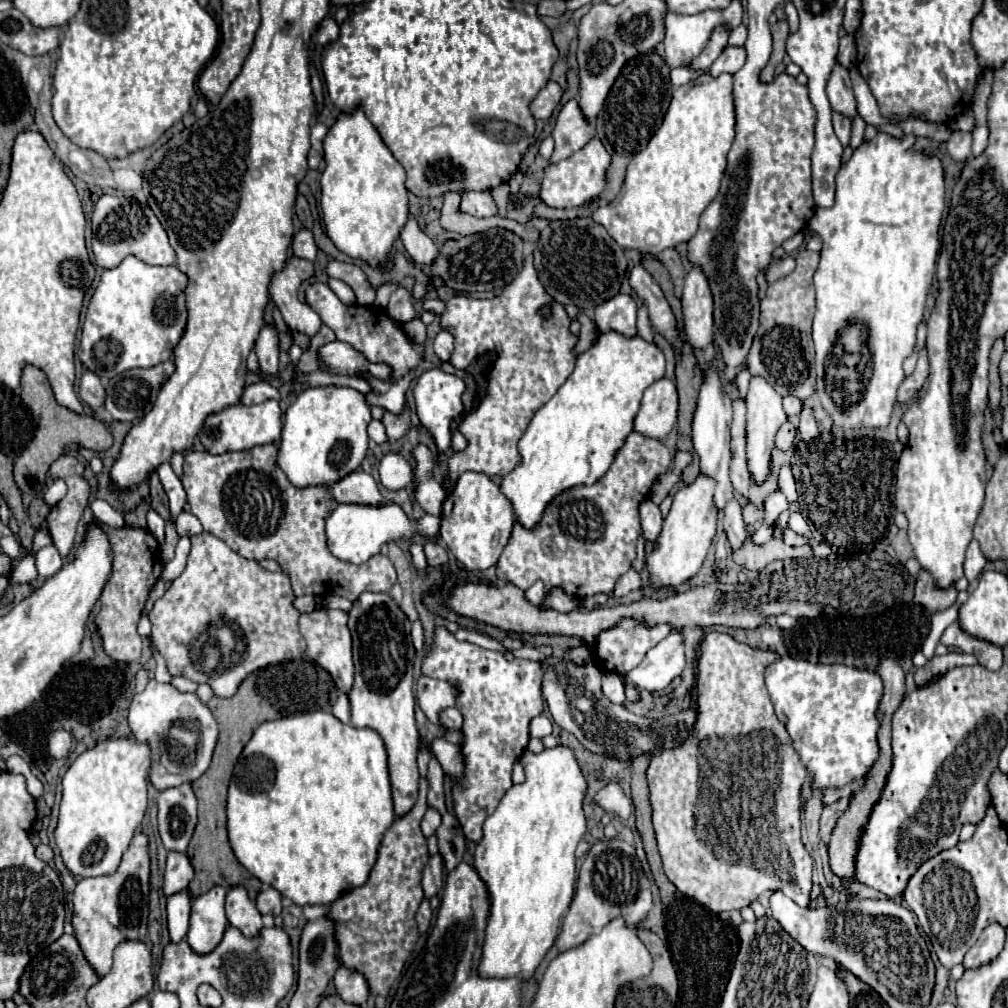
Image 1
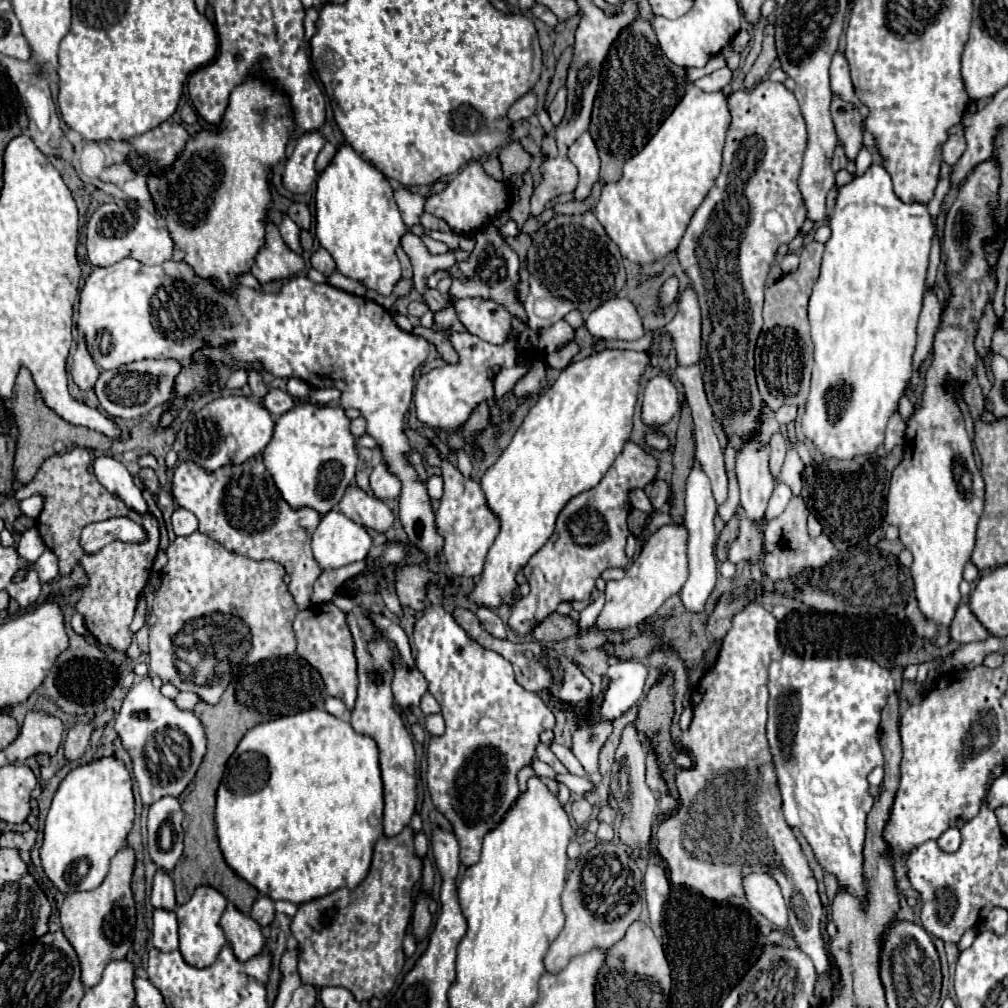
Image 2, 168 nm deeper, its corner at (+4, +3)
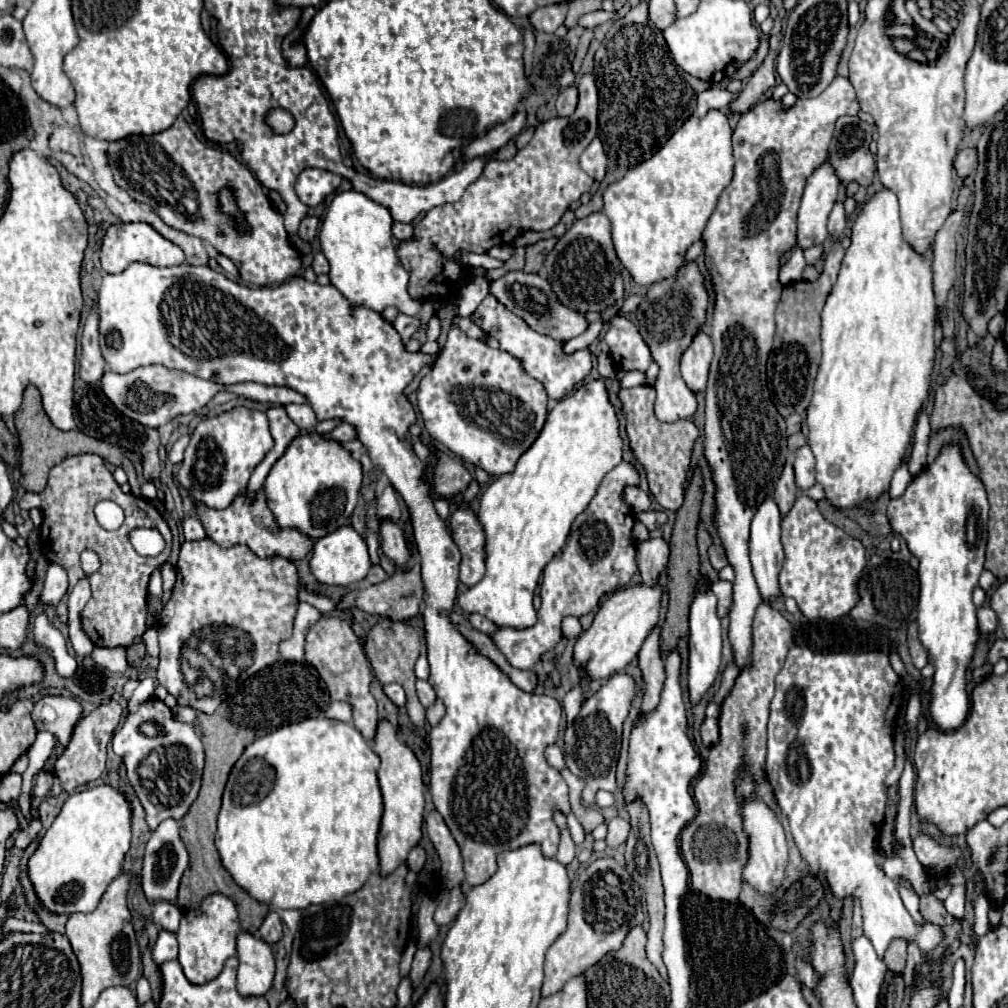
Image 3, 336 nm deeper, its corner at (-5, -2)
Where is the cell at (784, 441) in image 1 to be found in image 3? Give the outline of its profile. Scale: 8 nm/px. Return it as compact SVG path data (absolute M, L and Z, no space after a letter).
M791 463L785 465L785 469L775 485L773 499L781 511L781 517L785 517L785 513L789 513L789 509L793 507L793 501L797 499L797 485L795 485L795 475L793 475Z

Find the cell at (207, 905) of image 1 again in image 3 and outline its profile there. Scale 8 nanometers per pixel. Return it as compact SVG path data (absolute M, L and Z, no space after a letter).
M209 895L201 903L197 911L185 911L181 917L181 925L177 931L177 941L179 941L179 965L187 977L189 983L193 985L203 985L213 981L225 961L235 955L235 943L237 943L237 933L241 931L239 919L237 919L237 909L233 901L225 895Z

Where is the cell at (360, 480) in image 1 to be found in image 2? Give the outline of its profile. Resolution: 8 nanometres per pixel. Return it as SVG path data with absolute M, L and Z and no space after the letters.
M358 484L348 486L348 492L344 492L338 506L354 522L378 532L386 532L394 524L394 514L386 506L386 502L376 496L370 496Z

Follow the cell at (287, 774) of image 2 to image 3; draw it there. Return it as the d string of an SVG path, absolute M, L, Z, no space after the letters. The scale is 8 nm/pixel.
M327 717L303 719L299 723L285 725L265 737L255 739L243 751L239 761L233 765L223 793L223 807L219 811L217 837L215 837L215 845L221 855L223 867L229 871L233 881L237 881L237 885L241 885L241 889L245 889L253 899L261 903L269 903L271 907L279 907L279 909L307 909L309 905L333 903L349 893L355 893L369 879L371 873L379 871L377 833L379 833L379 821L383 813L383 799L377 783L377 769L379 769L379 757L373 753L373 749L363 739L363 735L351 723L343 723L337 719L327 719Z

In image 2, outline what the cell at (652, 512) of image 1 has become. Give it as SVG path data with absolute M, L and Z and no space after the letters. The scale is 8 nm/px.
M632 490L630 492L630 502L632 502L634 508L638 508L638 510L642 510L646 514L652 514L654 512L654 508L652 508L648 496L644 494L644 490Z

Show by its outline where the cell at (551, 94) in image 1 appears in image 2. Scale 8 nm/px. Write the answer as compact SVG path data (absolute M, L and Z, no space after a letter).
M528 92L526 96L522 96L520 100L516 100L512 104L512 108L508 110L508 118L512 122L518 122L518 120L528 120L534 112L536 112L536 106L538 106L538 96L534 92Z

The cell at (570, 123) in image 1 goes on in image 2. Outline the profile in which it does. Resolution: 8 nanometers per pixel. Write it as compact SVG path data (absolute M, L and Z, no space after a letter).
M560 88L548 108L548 114L550 114L550 120L552 124L560 124L560 120L564 118L564 112L566 112L566 88Z

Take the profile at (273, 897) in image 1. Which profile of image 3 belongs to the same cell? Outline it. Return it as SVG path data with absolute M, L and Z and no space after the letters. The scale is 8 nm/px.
M271 911L267 917L265 917L265 921L263 921L263 925L261 925L261 929L259 929L259 935L261 935L261 939L265 941L265 943L277 943L279 939L281 939L281 919L279 919L279 915L275 913L275 911Z

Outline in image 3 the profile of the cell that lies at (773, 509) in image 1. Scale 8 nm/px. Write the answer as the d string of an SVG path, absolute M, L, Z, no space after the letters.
M803 445L795 451L793 455L793 469L795 469L795 479L797 479L797 487L809 489L815 485L815 461L813 461L813 453L809 449L809 445Z

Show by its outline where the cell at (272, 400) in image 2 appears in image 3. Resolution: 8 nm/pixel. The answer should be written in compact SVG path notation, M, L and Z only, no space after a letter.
M303 403L303 405L287 405L285 411L287 411L287 415L291 417L291 421L299 429L303 429L303 431L313 431L315 429L317 417L315 417L311 405L307 405L307 403Z

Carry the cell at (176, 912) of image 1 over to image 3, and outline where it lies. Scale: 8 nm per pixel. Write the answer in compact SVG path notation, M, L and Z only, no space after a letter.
M161 931L153 949L151 949L151 955L153 955L153 961L157 965L165 963L165 961L171 961L177 957L177 939L173 933L169 931Z

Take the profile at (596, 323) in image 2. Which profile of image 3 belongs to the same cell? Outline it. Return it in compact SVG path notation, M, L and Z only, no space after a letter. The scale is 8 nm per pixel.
M615 317L605 335L613 363L623 371L645 371L649 367L651 353L643 337L637 331L637 323L625 317Z

